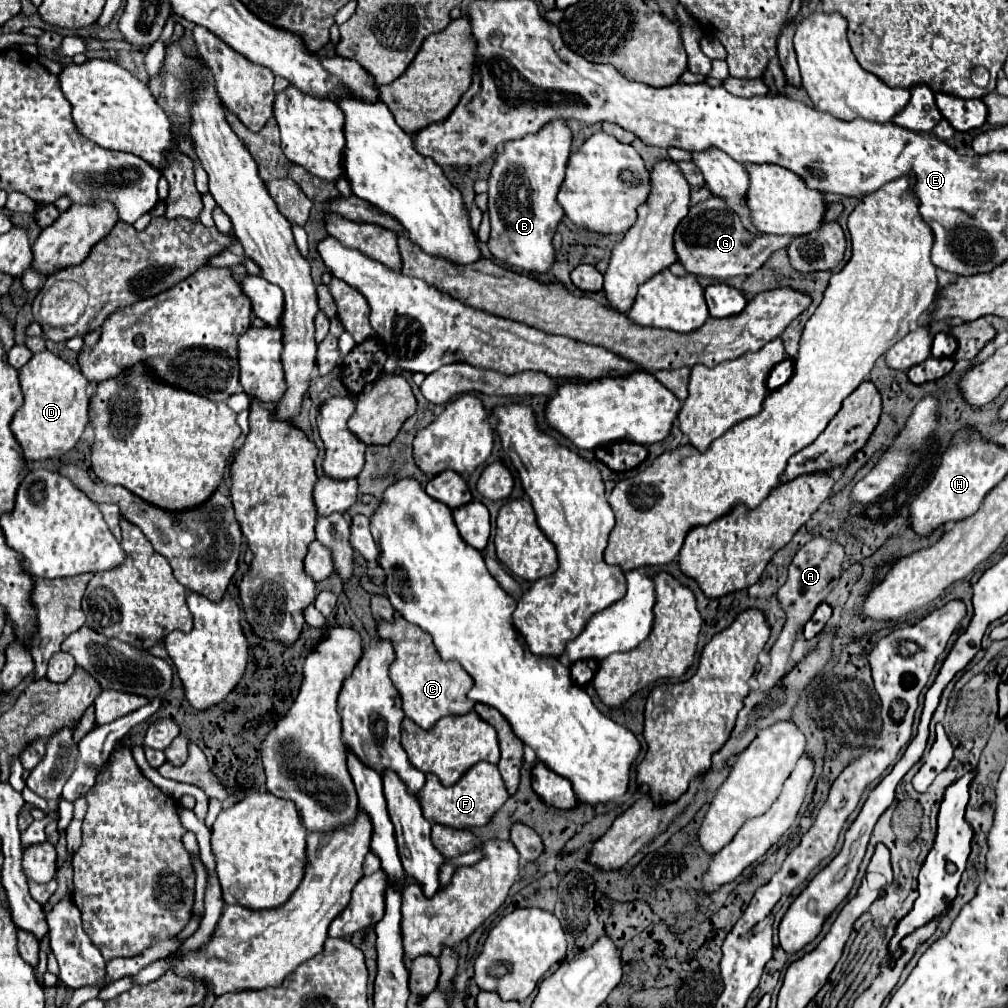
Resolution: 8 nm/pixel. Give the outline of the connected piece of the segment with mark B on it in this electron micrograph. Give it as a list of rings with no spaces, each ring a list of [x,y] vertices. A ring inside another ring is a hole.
[[[553,121],[539,129],[539,133],[509,141],[499,149],[489,177],[491,235],[487,245],[495,259],[533,273],[547,273],[553,267],[553,235],[563,217],[563,209],[557,203],[557,191],[565,177],[569,147],[571,131],[567,123]]]

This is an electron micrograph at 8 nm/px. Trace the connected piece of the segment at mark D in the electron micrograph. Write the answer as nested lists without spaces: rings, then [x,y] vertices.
[[[43,351],[43,353],[35,353],[31,357],[31,361],[19,369],[19,385],[21,385],[25,403],[15,413],[11,429],[13,429],[17,441],[23,447],[25,459],[27,461],[43,461],[43,459],[49,459],[49,457],[61,457],[67,451],[71,451],[77,445],[79,437],[83,435],[83,431],[89,423],[89,415],[87,415],[87,409],[89,409],[89,391],[87,391],[89,381],[83,377],[83,373],[77,367],[69,365],[59,355],[55,355],[51,351]]]

